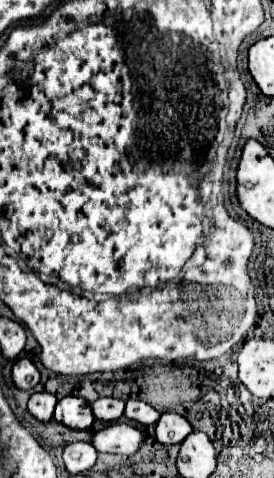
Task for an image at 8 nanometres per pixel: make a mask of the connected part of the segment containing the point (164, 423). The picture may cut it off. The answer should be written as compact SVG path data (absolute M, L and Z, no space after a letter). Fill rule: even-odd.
M162 413L156 423L156 439L160 443L182 443L192 433L192 425L178 413Z

